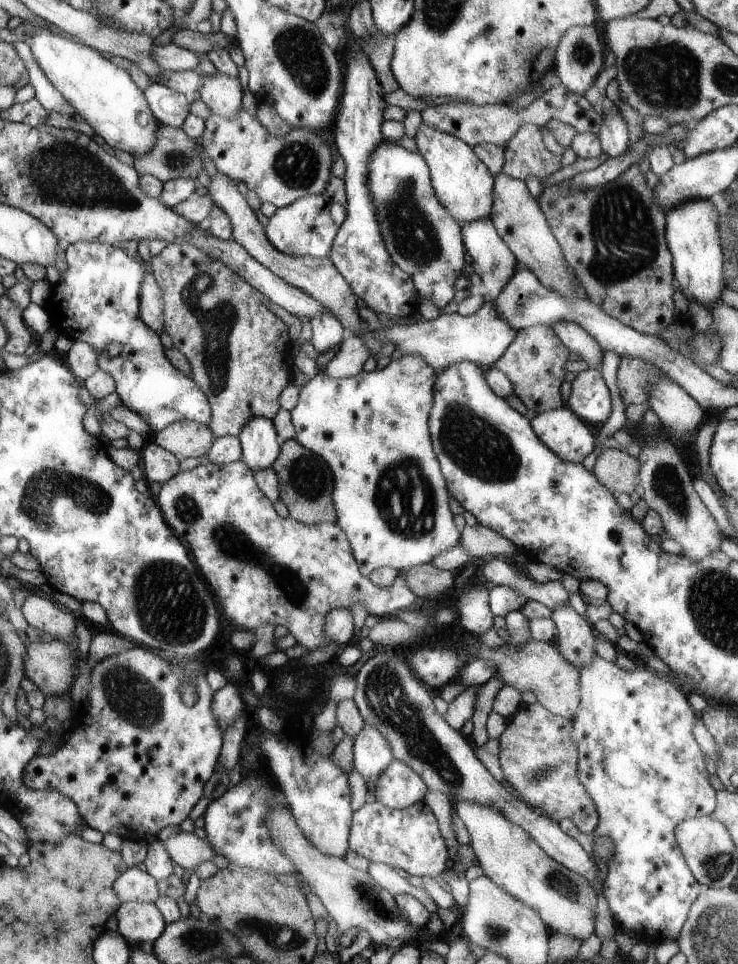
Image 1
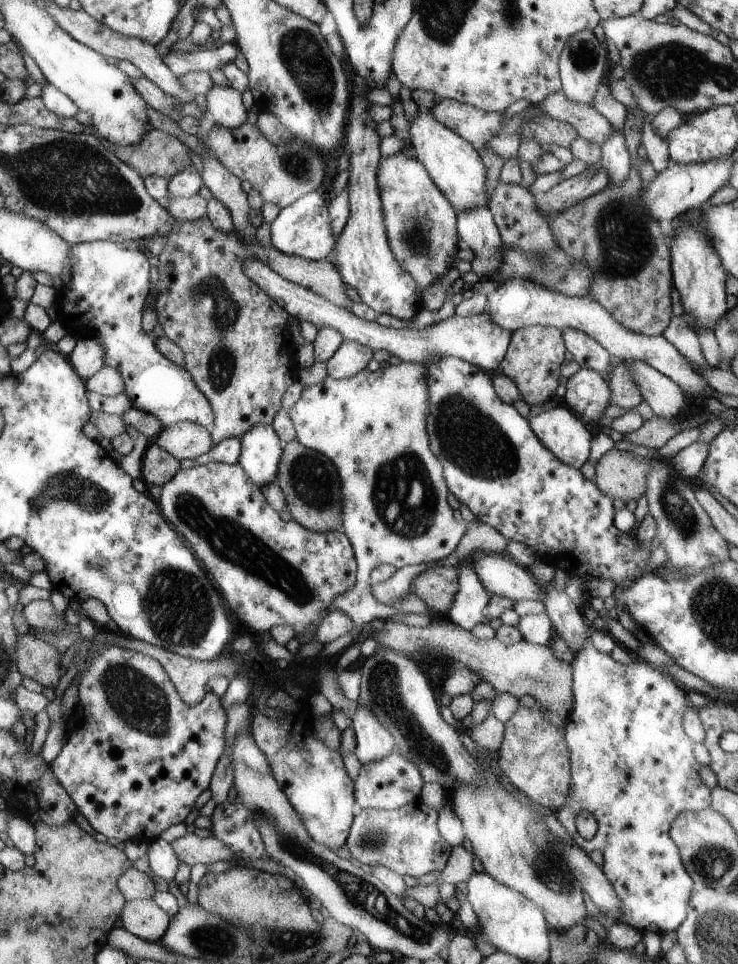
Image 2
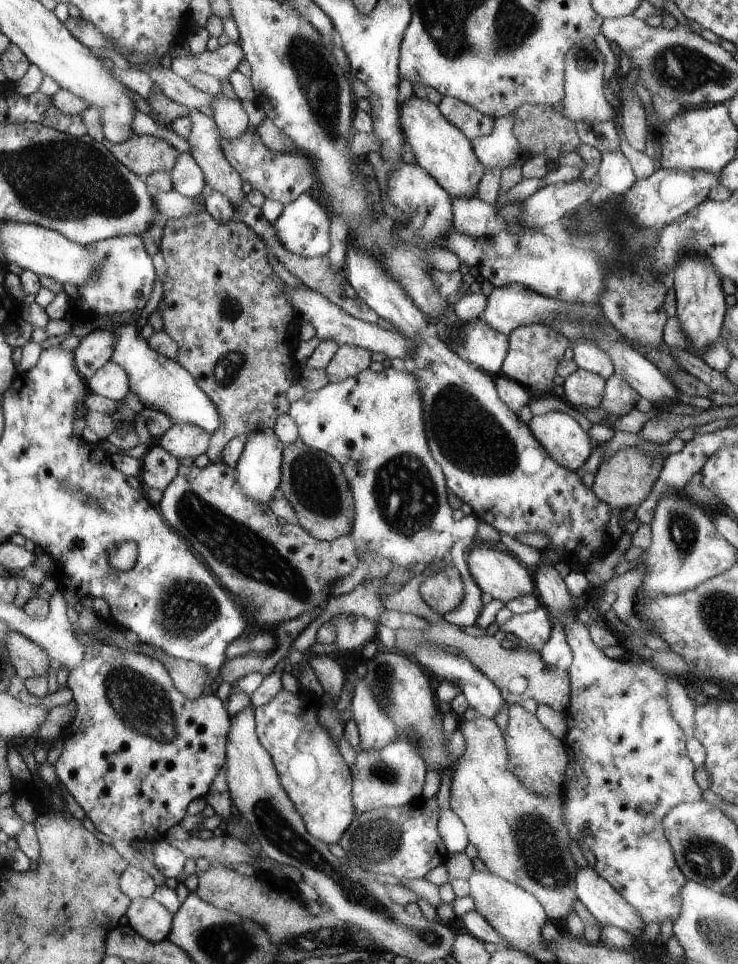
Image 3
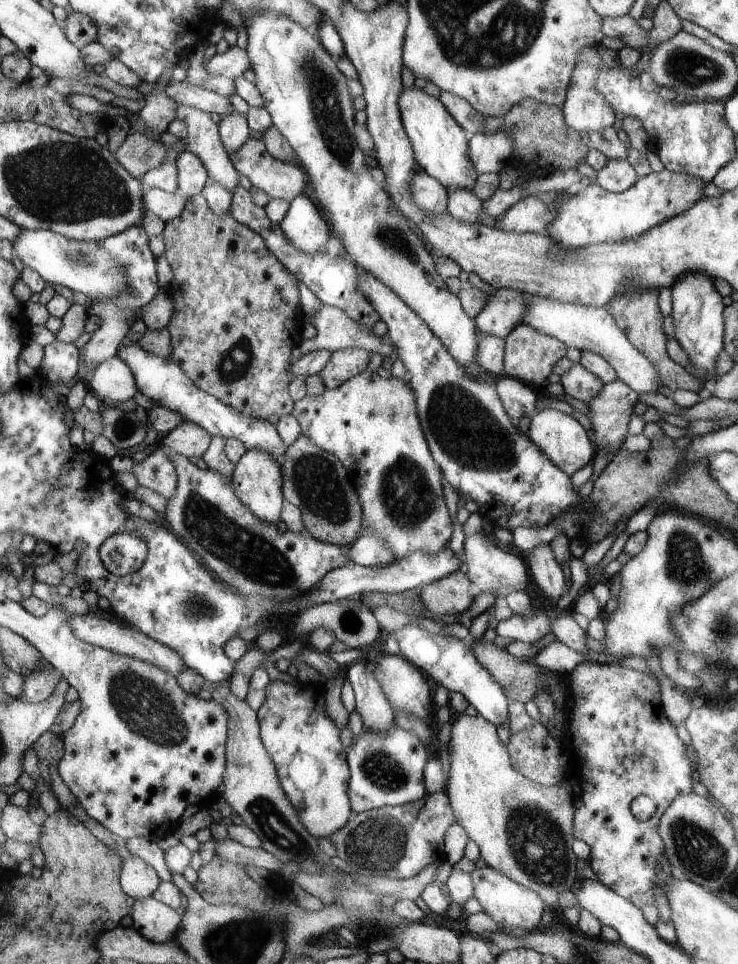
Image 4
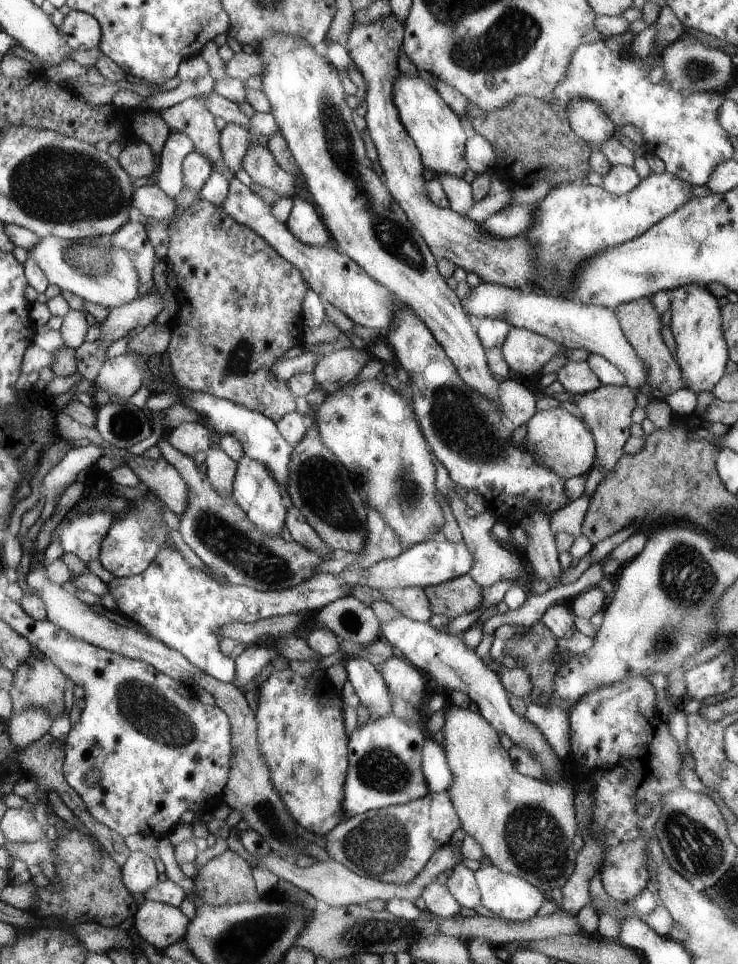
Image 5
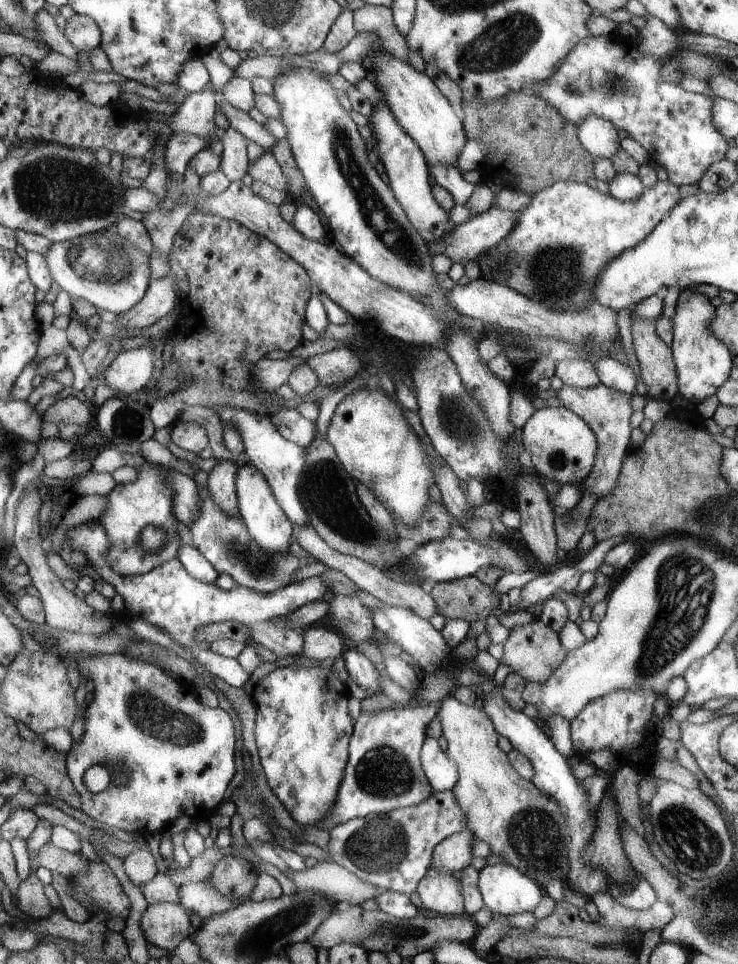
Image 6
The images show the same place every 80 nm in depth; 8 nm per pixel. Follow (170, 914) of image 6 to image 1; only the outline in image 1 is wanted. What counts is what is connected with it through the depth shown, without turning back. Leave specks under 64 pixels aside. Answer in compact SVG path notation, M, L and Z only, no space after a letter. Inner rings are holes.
M130 901L116 912L117 931L136 946L152 946L168 924L155 904Z

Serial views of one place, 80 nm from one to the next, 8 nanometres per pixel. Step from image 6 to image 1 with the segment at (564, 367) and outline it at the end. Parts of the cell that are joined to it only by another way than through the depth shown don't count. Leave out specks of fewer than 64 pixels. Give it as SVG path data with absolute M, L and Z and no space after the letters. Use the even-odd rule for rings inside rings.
M590 366L571 383L570 410L593 428L603 425L610 418L613 404L600 369Z

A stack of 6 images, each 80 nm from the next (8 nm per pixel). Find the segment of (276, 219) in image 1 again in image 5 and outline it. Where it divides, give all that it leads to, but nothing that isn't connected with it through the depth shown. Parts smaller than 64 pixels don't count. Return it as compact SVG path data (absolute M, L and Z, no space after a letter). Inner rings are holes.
M293 198L293 207L286 220L289 231L305 245L313 247L326 246L330 234L318 216L317 208L302 198Z

